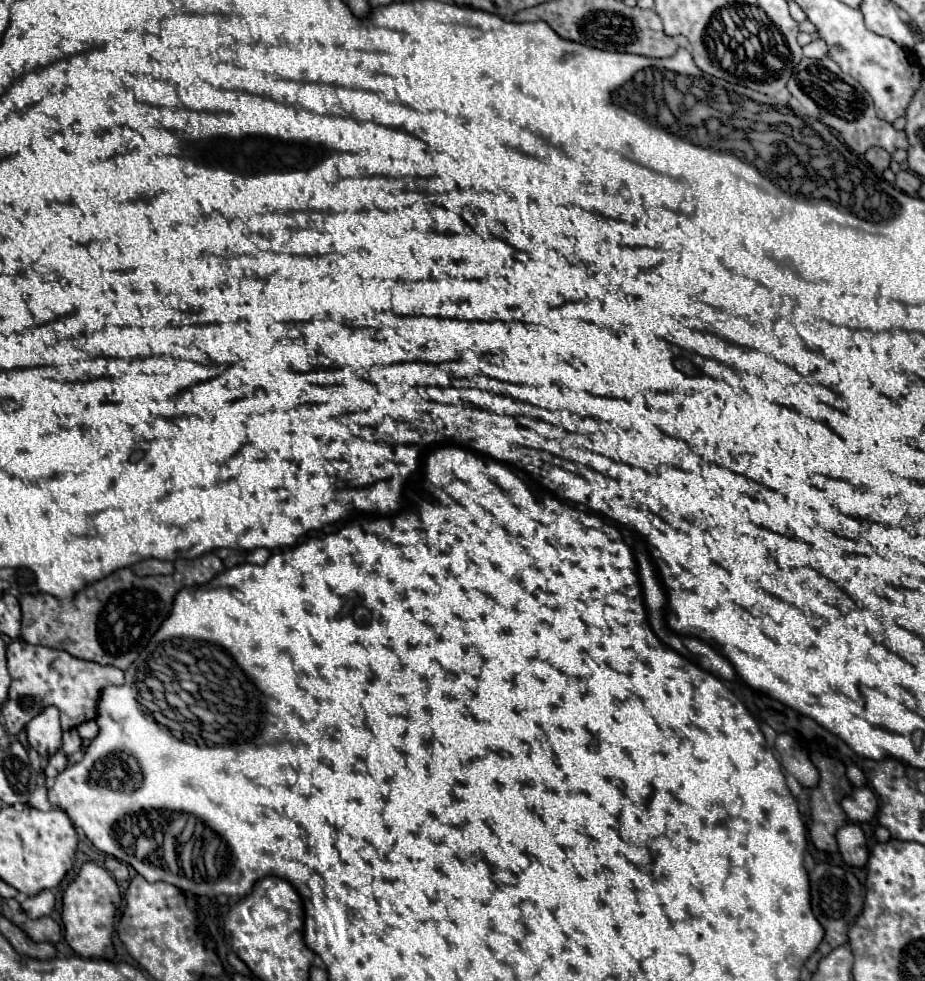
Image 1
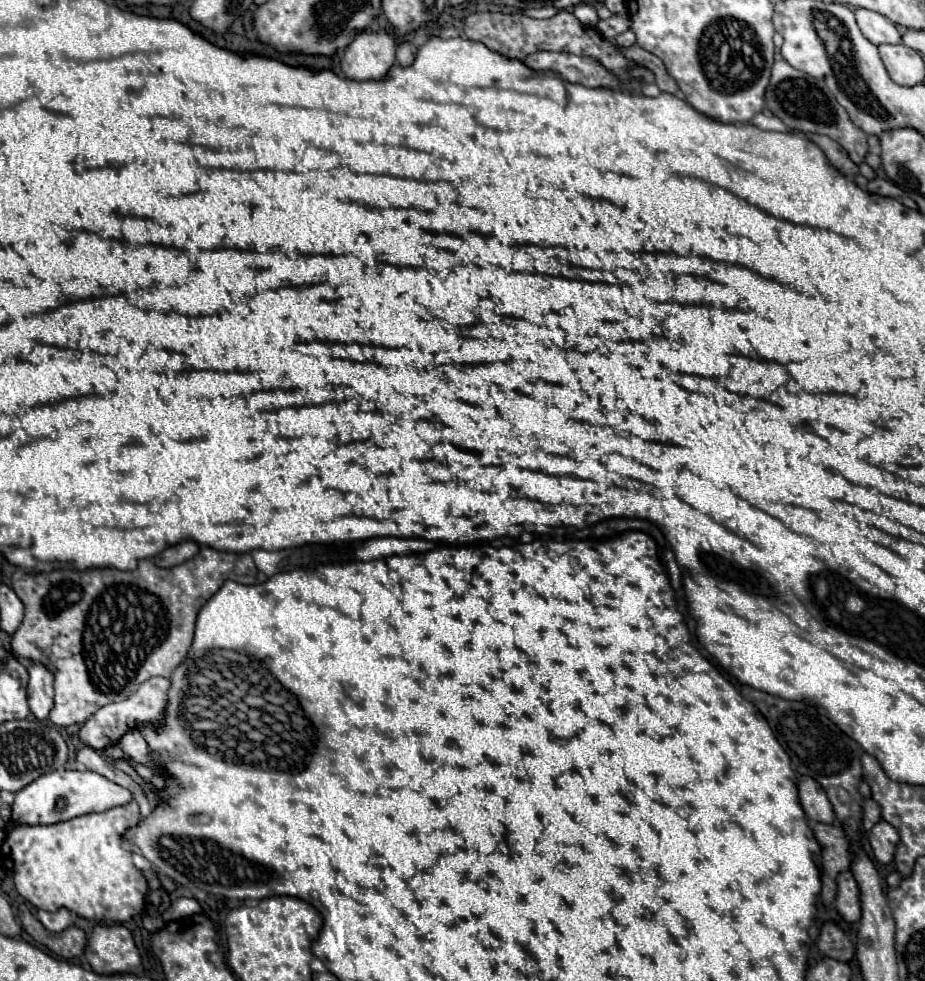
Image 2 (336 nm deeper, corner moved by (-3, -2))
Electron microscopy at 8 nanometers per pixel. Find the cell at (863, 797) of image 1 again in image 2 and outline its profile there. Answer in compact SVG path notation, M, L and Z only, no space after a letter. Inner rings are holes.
M879 821L869 833L869 843L871 843L875 859L879 863L887 865L895 857L895 849L897 849L897 843L899 843L899 833L887 821Z

